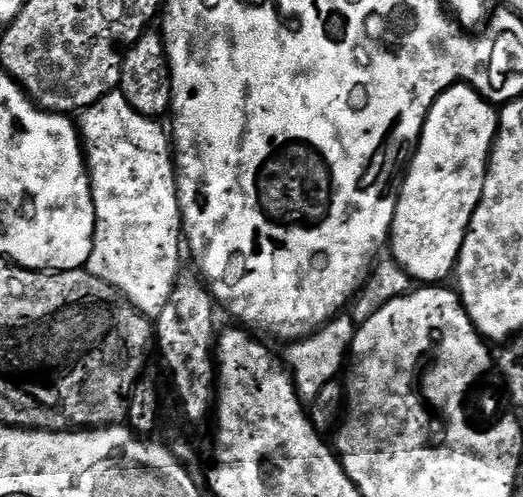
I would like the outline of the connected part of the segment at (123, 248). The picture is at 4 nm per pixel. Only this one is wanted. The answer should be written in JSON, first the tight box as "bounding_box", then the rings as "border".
{"bounding_box":[80,90,184,318],"border":[[[118,90],[97,100],[80,116],[80,135],[86,154],[86,167],[90,169],[92,198],[96,206],[94,245],[86,268],[126,297],[135,310],[151,318],[157,318],[164,306],[168,306],[168,298],[172,296],[174,285],[180,279],[178,263],[182,260],[182,252],[184,256],[176,156],[167,129],[165,132],[158,124],[161,123],[157,119],[142,116]]]}

